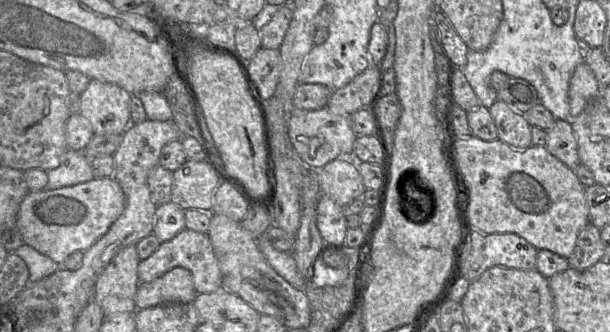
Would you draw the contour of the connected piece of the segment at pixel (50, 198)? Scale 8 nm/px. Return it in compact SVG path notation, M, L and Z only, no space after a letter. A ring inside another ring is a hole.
M95 178L91 181L55 190L29 192L20 204L17 227L24 244L48 256L59 266L76 251L86 251L122 215L125 196L113 178Z

